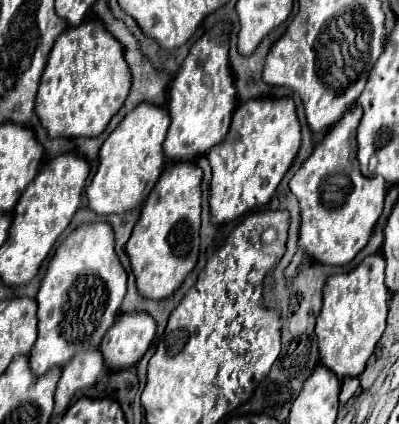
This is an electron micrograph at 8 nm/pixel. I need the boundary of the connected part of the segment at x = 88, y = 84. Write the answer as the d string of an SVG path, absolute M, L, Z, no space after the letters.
M83 22L77 28L69 28L57 38L49 62L45 64L41 84L37 90L37 100L35 100L35 114L41 122L41 126L47 128L49 138L79 138L79 136L99 136L111 118L119 112L123 106L127 94L131 88L131 78L129 78L129 68L125 66L125 58L121 54L121 44L113 34L101 26L101 22Z

